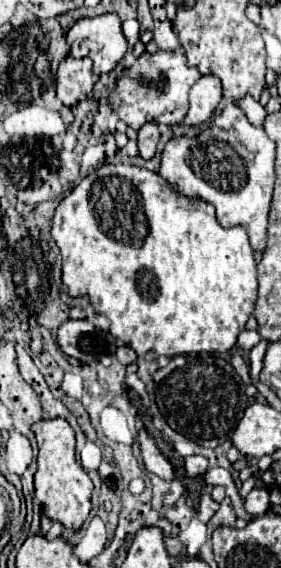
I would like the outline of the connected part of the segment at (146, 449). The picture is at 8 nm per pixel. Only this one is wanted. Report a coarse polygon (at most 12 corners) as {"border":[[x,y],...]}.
{"border":[[139,429],[139,447],[145,469],[165,481],[175,477],[171,463],[155,441]]}

